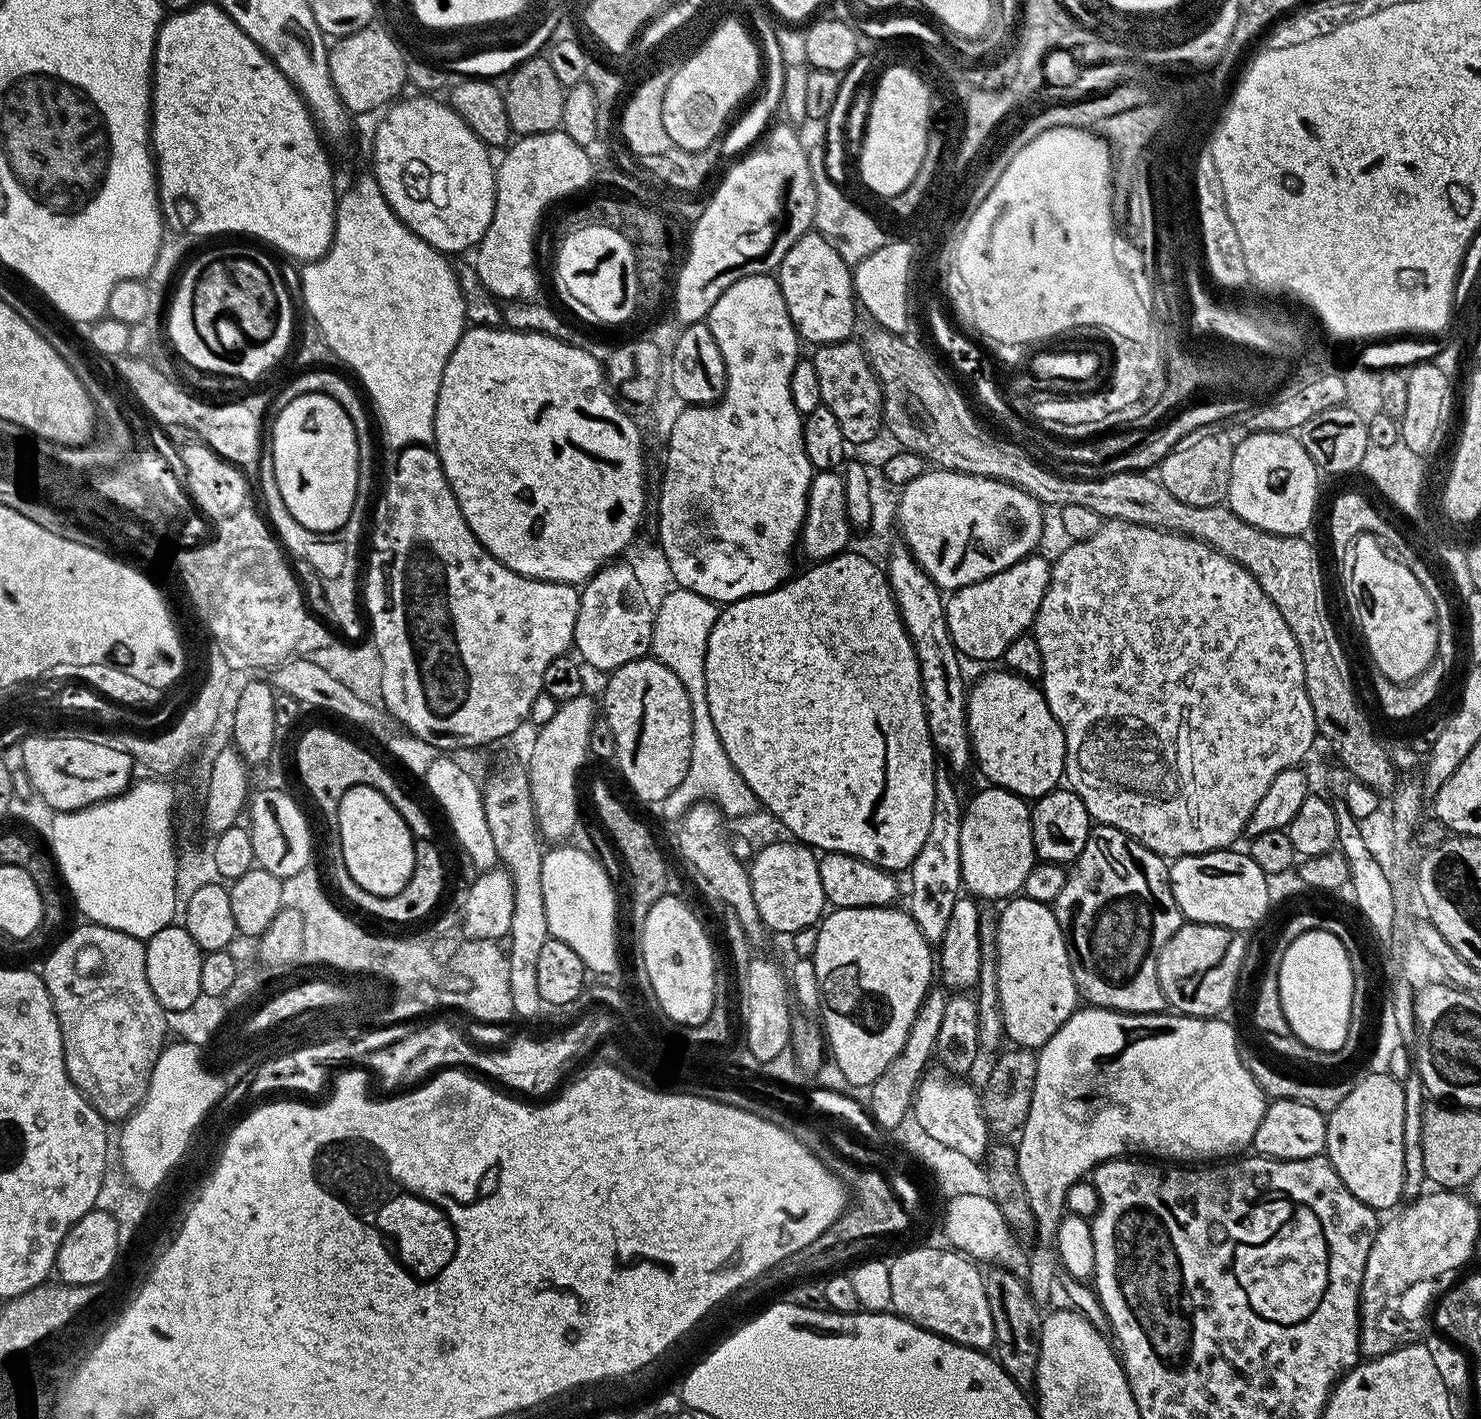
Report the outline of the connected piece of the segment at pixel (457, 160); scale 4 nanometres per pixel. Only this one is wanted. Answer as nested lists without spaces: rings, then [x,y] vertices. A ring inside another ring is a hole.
[[[424,94],[416,95],[416,98],[410,98],[408,100],[401,99],[394,105],[391,105],[385,114],[381,117],[379,128],[376,132],[374,143],[372,143],[372,155],[370,162],[374,164],[372,166],[372,173],[376,181],[379,184],[379,188],[383,192],[383,196],[387,200],[387,204],[391,206],[391,209],[398,214],[400,221],[407,226],[407,228],[418,234],[428,245],[434,249],[438,249],[445,254],[453,254],[452,252],[462,252],[469,248],[473,249],[480,243],[481,238],[486,234],[486,230],[489,229],[490,221],[494,214],[494,198],[496,197],[496,174],[495,165],[493,160],[490,160],[488,152],[490,152],[487,144],[478,138],[470,126],[466,125],[466,122],[462,117],[457,114],[456,111],[447,103],[440,103],[435,97],[427,96]],[[416,173],[420,173],[422,180],[420,182],[421,188],[416,188],[415,182],[412,180],[412,176]]]

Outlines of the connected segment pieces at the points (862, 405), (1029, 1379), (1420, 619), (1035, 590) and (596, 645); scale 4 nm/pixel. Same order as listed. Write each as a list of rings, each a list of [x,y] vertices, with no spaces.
[[[855,339],[840,340],[837,344],[821,344],[811,353],[810,359],[818,369],[818,383],[822,385],[821,405],[829,408],[842,426],[842,434],[849,445],[857,446],[870,441],[884,428],[884,395],[880,379],[868,355],[864,352],[863,343]]]
[[[992,1266],[987,1270],[989,1272],[985,1271],[983,1277],[990,1318],[994,1318],[994,1355],[1016,1385],[1031,1389],[1036,1383],[1040,1357],[1041,1309],[1028,1293],[1028,1285],[1023,1279],[1004,1267]]]
[[[1372,534],[1356,537],[1348,600],[1352,603],[1353,614],[1360,619],[1364,644],[1377,670],[1385,676],[1385,681],[1403,686],[1429,671],[1431,664],[1428,663],[1437,659],[1435,602],[1406,566],[1387,557],[1385,545],[1379,542]]]
[[[1033,554],[982,582],[955,589],[947,597],[944,613],[950,638],[960,655],[983,662],[999,661],[1006,646],[1035,625],[1038,606],[1042,606],[1042,594],[1046,594],[1051,573],[1049,561]]]
[[[609,562],[599,568],[579,589],[580,605],[574,622],[575,653],[585,665],[611,674],[635,660],[643,660],[652,650],[654,609],[647,604],[641,585],[627,562]]]

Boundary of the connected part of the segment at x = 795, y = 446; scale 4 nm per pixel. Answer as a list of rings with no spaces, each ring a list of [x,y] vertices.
[[[772,274],[762,276],[747,276],[734,286],[730,286],[714,302],[708,311],[706,321],[710,333],[714,334],[714,341],[721,351],[722,362],[725,363],[725,390],[720,400],[714,404],[699,406],[685,406],[678,414],[674,428],[666,437],[668,453],[664,456],[664,481],[660,484],[660,539],[659,548],[665,552],[677,585],[686,590],[694,590],[694,594],[702,594],[702,598],[712,600],[718,606],[727,606],[738,602],[742,598],[750,598],[758,594],[766,594],[774,590],[793,575],[792,551],[798,548],[800,531],[806,518],[808,509],[808,491],[814,475],[810,458],[806,458],[806,446],[802,446],[803,419],[794,406],[794,398],[790,398],[790,373],[794,371],[797,360],[801,359],[802,341],[796,335],[796,327],[792,325],[790,314],[786,310],[786,302],[782,298],[782,290],[777,277]]]

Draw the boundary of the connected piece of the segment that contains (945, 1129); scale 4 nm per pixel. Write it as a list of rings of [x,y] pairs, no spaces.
[[[929,1069],[922,1075],[916,1088],[912,1111],[928,1136],[979,1163],[985,1159],[990,1147],[990,1129],[985,1122],[979,1091],[960,1082],[963,1081],[948,1078],[941,1069]]]

